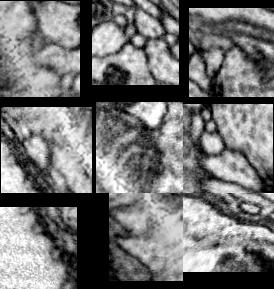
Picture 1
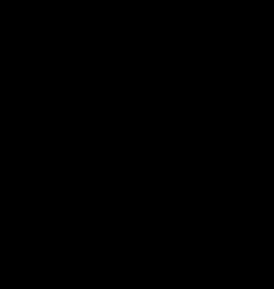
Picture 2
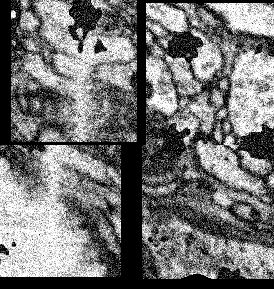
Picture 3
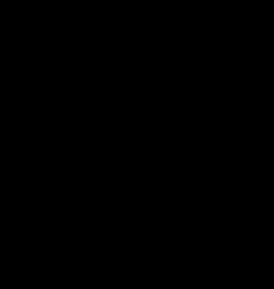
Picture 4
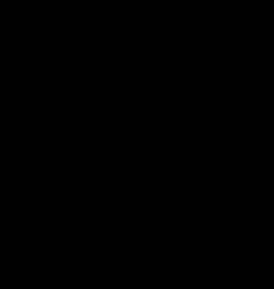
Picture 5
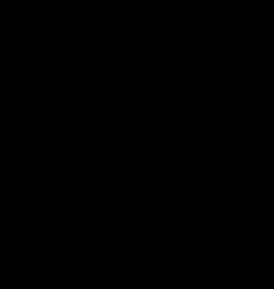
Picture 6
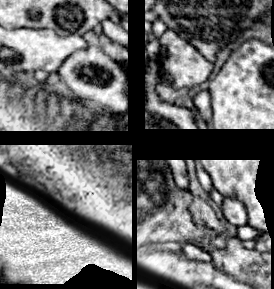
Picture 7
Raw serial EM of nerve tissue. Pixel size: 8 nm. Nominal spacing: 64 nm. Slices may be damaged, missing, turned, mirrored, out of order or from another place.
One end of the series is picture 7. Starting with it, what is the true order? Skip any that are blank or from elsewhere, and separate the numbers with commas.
7, 3, 1

